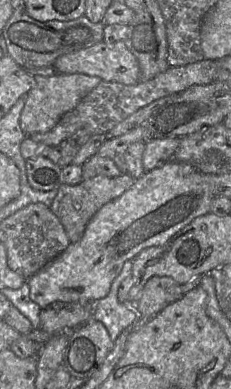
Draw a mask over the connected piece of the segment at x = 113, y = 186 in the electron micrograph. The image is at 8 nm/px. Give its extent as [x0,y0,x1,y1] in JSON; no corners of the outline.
[49,173,135,243]

